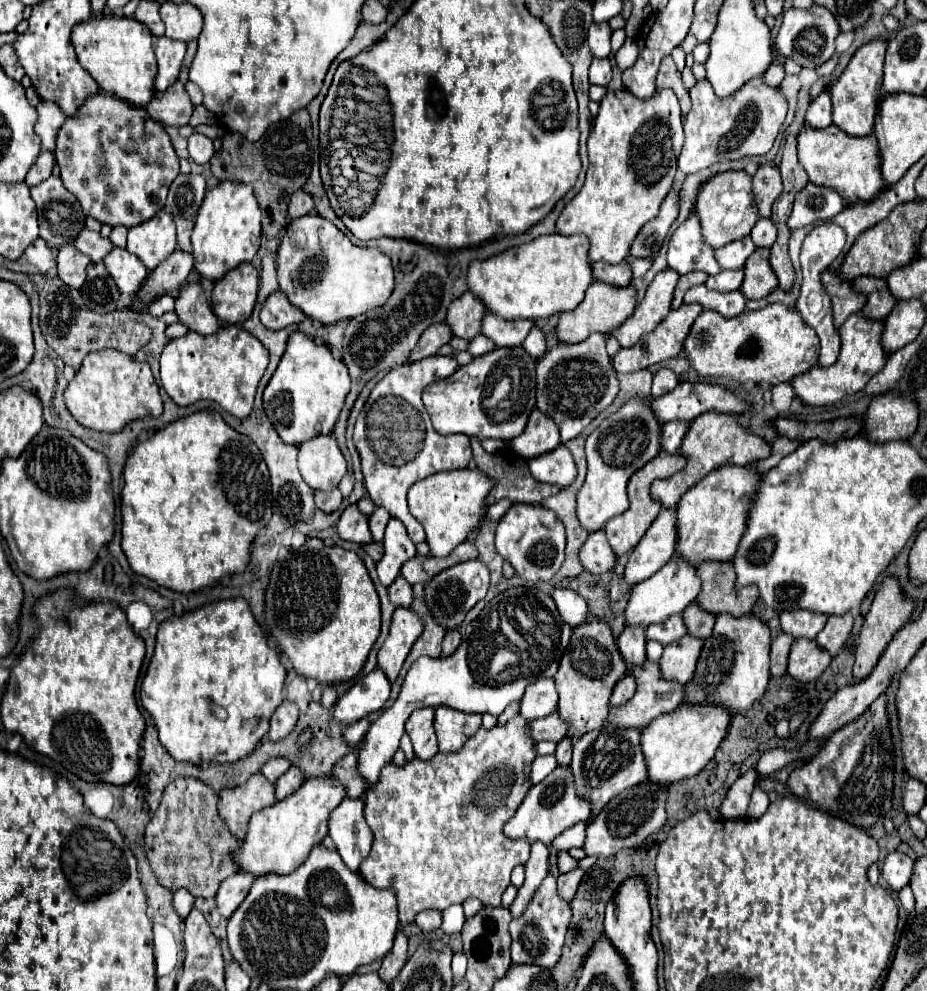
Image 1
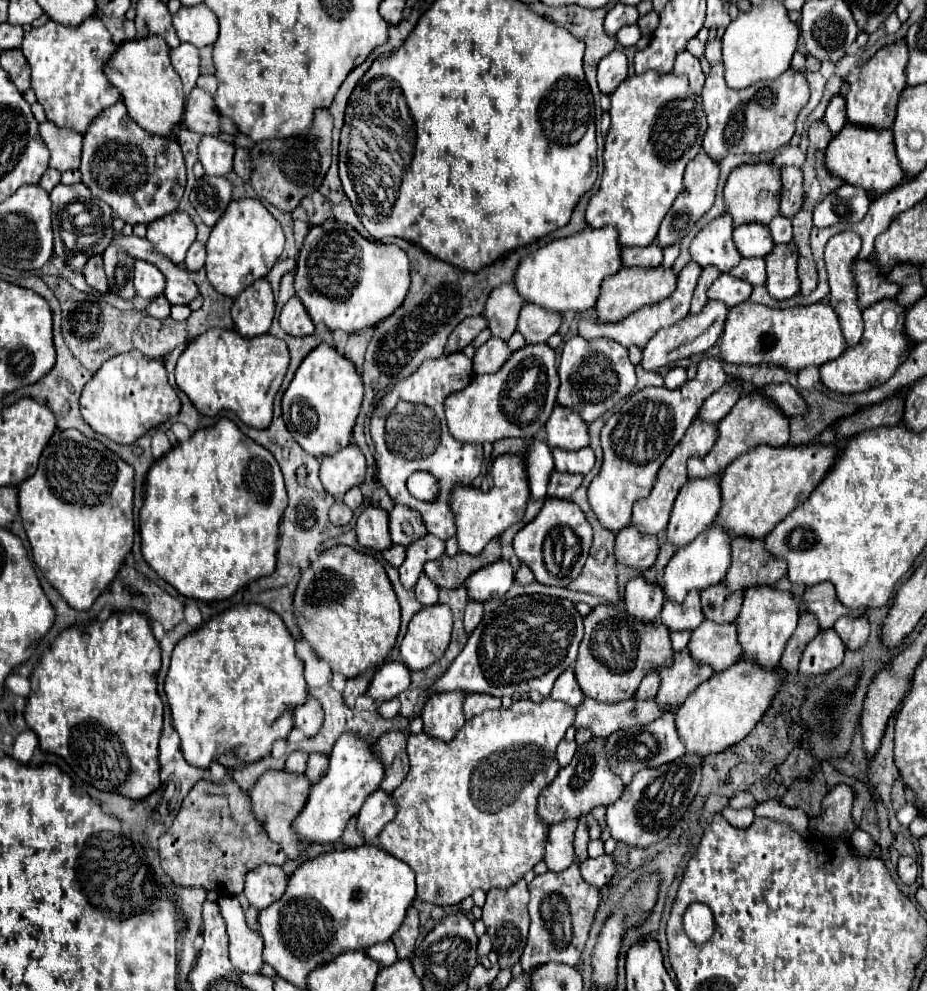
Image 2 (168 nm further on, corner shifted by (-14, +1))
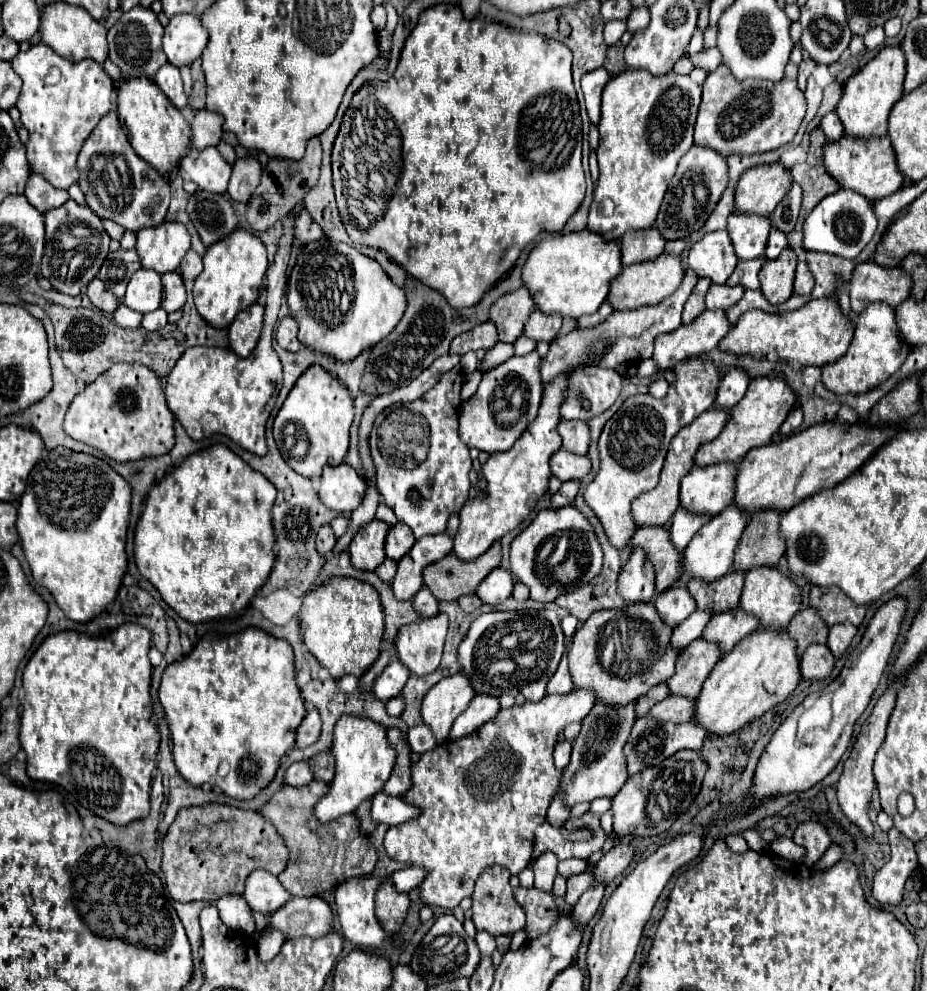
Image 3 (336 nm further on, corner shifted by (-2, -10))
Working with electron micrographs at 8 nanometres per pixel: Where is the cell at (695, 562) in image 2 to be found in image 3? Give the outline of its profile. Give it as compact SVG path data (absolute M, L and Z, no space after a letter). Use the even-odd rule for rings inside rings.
M732 504L726 510L722 510L722 514L716 514L706 526L702 526L696 532L696 536L690 540L688 548L684 550L684 560L682 560L684 578L702 578L712 582L722 578L726 572L730 572L734 564L734 550L738 548L748 518L750 514L746 510L740 510L736 504Z

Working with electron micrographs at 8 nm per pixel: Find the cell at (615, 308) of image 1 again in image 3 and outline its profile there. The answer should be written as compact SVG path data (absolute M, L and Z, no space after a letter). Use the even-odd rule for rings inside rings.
M662 252L658 258L654 258L650 262L626 266L622 270L622 274L610 284L608 302L614 306L614 310L630 310L630 308L646 306L646 304L658 304L680 286L684 272L686 270L682 266L680 256L668 254L668 252Z

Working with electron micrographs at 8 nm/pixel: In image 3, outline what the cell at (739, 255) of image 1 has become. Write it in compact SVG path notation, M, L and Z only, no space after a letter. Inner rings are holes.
M730 214L728 218L728 234L736 248L738 260L758 258L766 250L768 234L770 234L770 218L760 214Z

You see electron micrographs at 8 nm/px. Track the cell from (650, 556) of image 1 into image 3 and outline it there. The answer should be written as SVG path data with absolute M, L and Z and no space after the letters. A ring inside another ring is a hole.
M718 462L714 466L694 466L680 488L680 506L696 514L720 514L734 502L738 464Z

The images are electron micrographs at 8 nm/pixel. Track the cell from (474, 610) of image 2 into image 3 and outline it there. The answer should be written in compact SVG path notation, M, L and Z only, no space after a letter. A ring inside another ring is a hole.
M476 594L462 596L458 602L460 602L460 606L462 606L462 610L464 610L466 614L472 614L472 612L476 612L476 610L482 606L482 600L480 600Z

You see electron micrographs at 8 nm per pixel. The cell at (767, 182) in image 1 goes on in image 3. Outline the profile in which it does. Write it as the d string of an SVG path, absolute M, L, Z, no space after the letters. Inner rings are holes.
M794 182L794 186L790 188L790 192L784 196L784 200L770 214L772 226L776 230L784 232L784 234L788 234L790 230L794 230L794 226L798 222L800 206L802 206L802 188Z

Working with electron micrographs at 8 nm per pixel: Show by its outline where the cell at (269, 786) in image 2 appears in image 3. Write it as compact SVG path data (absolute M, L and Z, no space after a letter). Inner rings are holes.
M312 782L302 788L284 786L274 794L274 798L260 810L264 818L268 818L276 830L286 840L286 846L290 850L290 862L286 870L278 876L282 886L292 896L314 896L328 892L334 886L340 886L342 882L358 876L372 874L378 854L376 848L370 842L370 836L360 830L360 822L356 814L346 814L346 820L336 818L334 822L328 822L322 826L314 818L314 806L322 794L326 794L326 782Z

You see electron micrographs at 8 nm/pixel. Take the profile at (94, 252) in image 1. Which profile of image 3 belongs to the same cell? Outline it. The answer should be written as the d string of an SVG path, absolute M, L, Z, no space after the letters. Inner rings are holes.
M166 272L166 274L162 274L162 284L164 284L162 308L166 312L180 310L186 302L186 290L184 290L182 276L178 272Z

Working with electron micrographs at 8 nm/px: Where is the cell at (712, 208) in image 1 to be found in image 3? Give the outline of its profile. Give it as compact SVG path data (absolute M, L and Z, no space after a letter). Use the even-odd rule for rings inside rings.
M780 162L746 170L736 186L736 210L768 216L790 190L790 170Z

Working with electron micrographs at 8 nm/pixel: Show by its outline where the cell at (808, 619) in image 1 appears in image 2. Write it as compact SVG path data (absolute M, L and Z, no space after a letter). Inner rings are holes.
M818 583L814 587L808 587L802 595L802 603L806 605L808 613L816 615L822 631L830 629L842 615L852 615L852 617L862 615L862 611L852 611L840 603L832 583Z

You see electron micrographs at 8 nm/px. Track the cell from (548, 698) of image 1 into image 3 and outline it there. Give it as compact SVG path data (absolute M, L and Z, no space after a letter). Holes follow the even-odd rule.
M564 652L564 658L562 658L558 670L554 672L554 676L550 678L546 692L548 694L568 694L572 688L574 688L574 684L572 684L570 672L568 672L568 660L566 660L566 652Z

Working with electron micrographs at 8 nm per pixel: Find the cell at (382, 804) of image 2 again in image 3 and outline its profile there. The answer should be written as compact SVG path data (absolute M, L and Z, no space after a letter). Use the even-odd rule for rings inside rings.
M378 792L372 800L372 818L378 824L402 824L410 818L416 818L420 814L418 806L410 806L402 796L390 796L384 792Z

